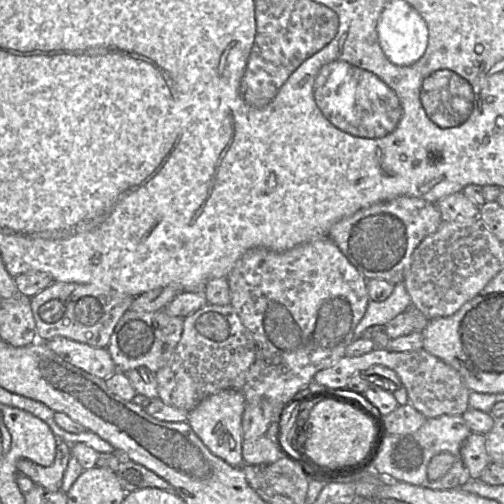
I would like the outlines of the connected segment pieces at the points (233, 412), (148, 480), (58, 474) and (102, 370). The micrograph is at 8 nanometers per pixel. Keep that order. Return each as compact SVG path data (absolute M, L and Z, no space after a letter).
M235 389L221 390L202 400L189 412L187 422L203 442L217 457L235 467L242 467L242 416L246 400L242 391Z
M132 460L120 463L116 475L122 489L126 493L148 487L159 488L169 493L177 493L175 488L166 480Z
M58 439L55 459L52 465L43 467L28 459L20 459L16 463L17 470L29 477L34 483L46 490L61 490L62 480L71 455L71 445Z
M62 336L52 338L46 345L66 362L98 378L105 380L118 371L107 348L92 347Z

